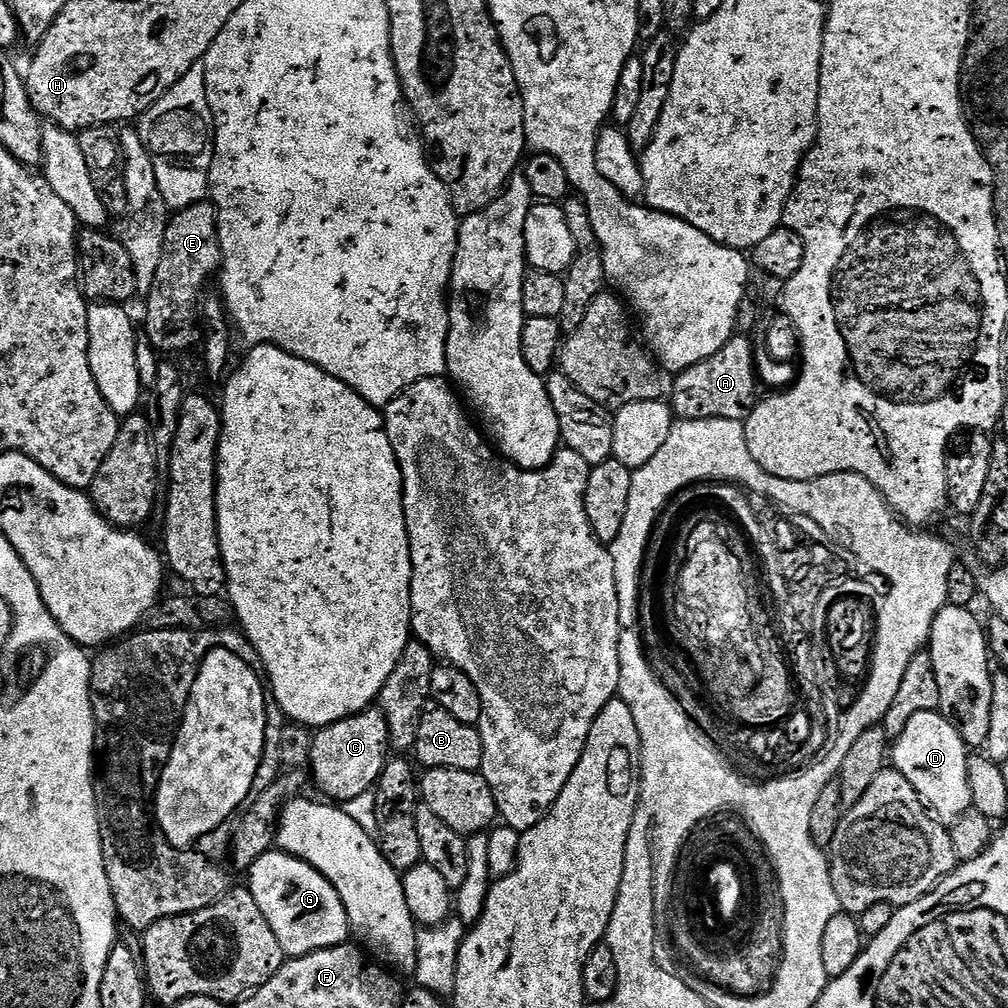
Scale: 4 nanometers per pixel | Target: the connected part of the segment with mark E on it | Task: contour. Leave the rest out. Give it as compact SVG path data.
M201 202L189 208L179 209L169 219L166 226L166 242L164 243L164 261L161 262L156 275L154 287L147 293L148 313L144 316L144 328L146 339L157 350L157 353L184 352L201 343L202 328L196 325L196 311L201 311L200 295L204 287L212 280L212 275L221 271L224 262L224 254L220 245L220 215L216 213L216 207L210 202Z

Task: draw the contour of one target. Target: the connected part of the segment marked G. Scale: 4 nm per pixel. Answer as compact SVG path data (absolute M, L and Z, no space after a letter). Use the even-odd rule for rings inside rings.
M273 850L258 858L247 876L246 887L254 894L258 910L266 914L270 930L278 934L278 942L285 957L295 958L323 948L336 948L349 939L348 915L338 890L305 860L289 856L287 852Z

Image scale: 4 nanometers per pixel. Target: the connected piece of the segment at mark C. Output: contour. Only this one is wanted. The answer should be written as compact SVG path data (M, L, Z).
M373 706L319 729L312 737L310 758L310 776L312 772L321 797L332 802L347 802L373 791L390 759L388 723L383 710Z

